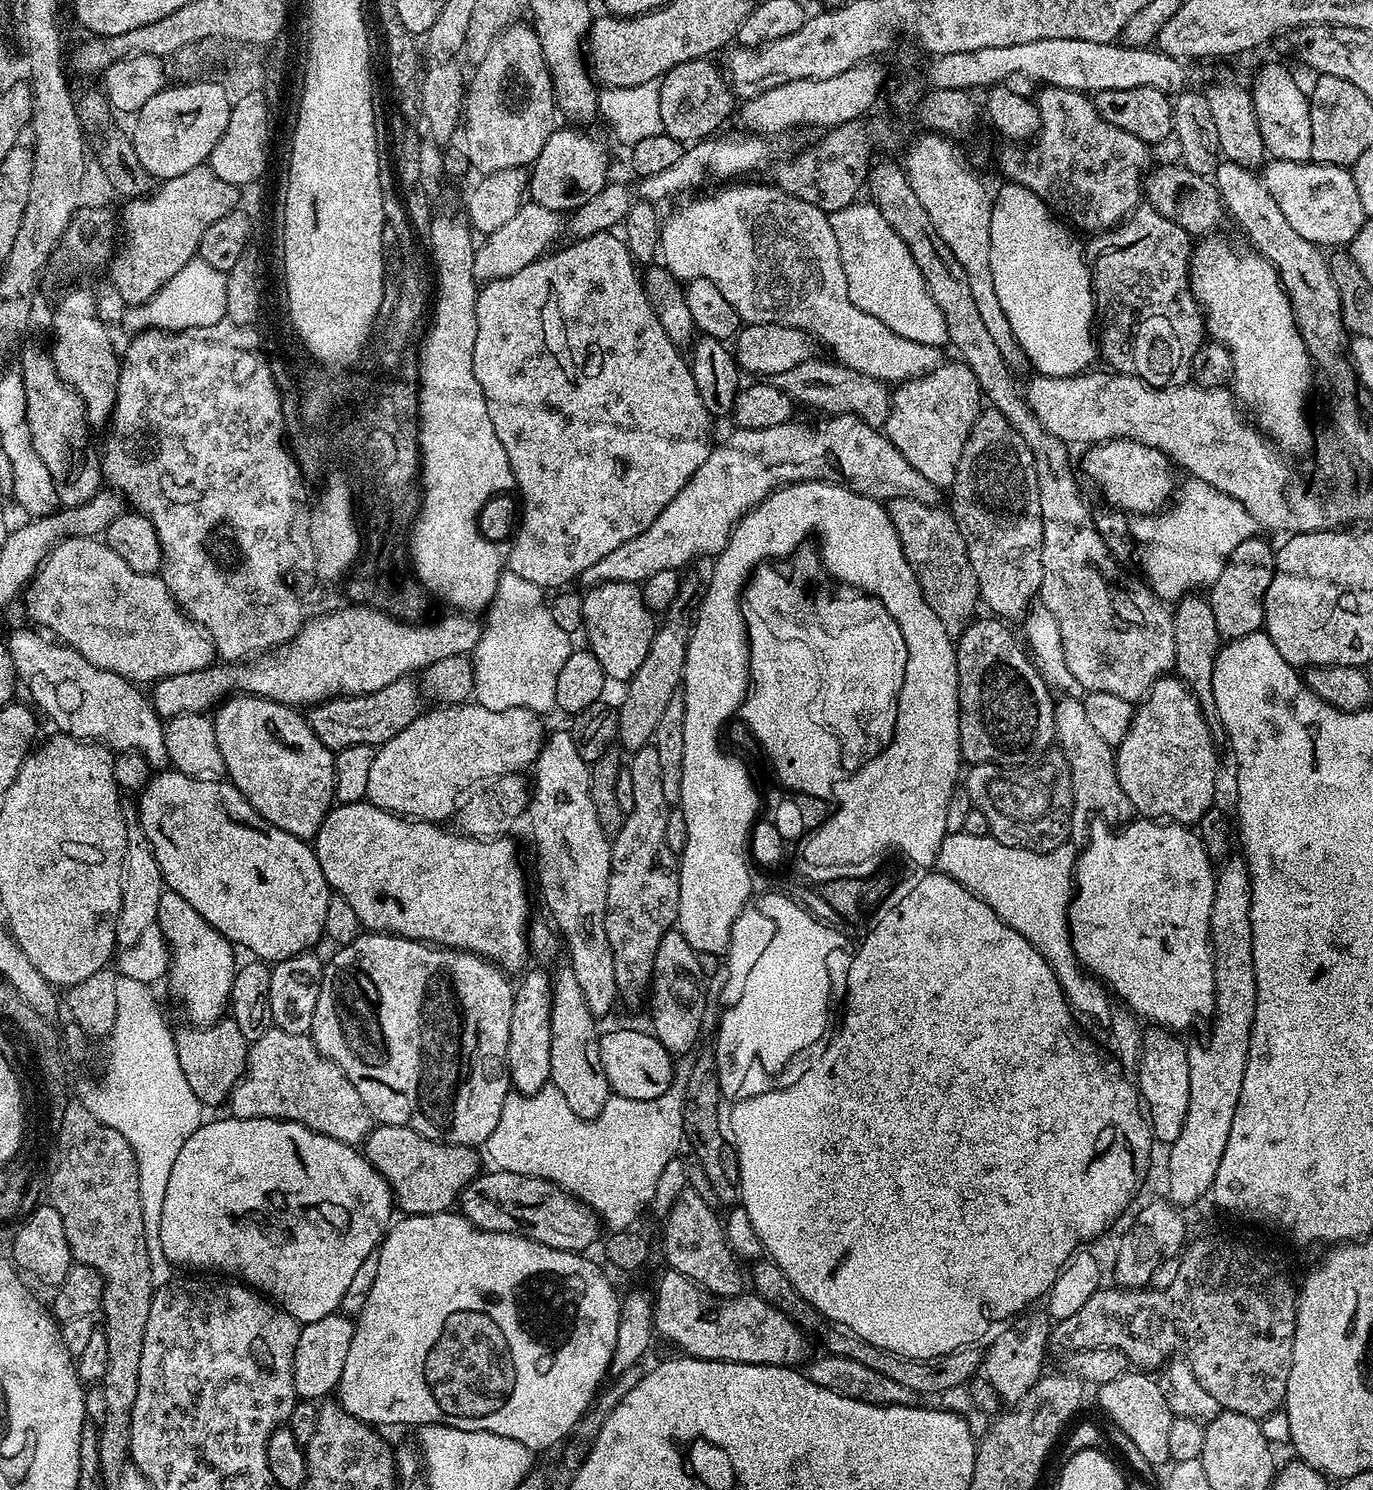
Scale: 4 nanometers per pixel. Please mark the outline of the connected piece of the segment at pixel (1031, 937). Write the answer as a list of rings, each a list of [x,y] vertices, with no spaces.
[[[950,833],[944,837],[942,846],[936,855],[935,867],[954,878],[966,890],[970,890],[979,900],[985,900],[994,910],[994,914],[1006,926],[1018,930],[1030,946],[1034,946],[1046,958],[1046,962],[1057,974],[1067,974],[1077,971],[1078,961],[1072,949],[1072,935],[1068,929],[1068,907],[1074,891],[1074,873],[1078,848],[1075,843],[1068,842],[1049,852],[1027,852],[1025,848],[1006,846],[998,842],[990,834],[975,836],[960,833]]]

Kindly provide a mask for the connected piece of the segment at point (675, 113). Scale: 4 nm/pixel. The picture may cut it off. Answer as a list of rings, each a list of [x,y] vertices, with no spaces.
[[[711,59],[691,60],[690,62],[682,62],[678,66],[670,69],[660,80],[661,98],[659,99],[659,109],[661,111],[661,126],[664,133],[670,138],[681,142],[695,142],[698,140],[707,140],[713,134],[719,133],[720,128],[728,120],[728,115],[733,115],[734,95],[725,73],[712,65]]]

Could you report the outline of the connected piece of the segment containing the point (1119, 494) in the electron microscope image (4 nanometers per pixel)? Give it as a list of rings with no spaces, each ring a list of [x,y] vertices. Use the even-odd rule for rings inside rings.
[[[1109,440],[1089,447],[1085,452],[1088,453],[1084,456],[1084,472],[1104,491],[1108,499],[1105,501],[1111,507],[1125,514],[1156,514],[1173,499],[1174,465],[1157,448],[1133,440]]]

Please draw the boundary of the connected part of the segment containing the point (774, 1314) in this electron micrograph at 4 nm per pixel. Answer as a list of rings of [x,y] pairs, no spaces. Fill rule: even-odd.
[[[671,1270],[665,1273],[656,1284],[652,1306],[656,1319],[655,1331],[659,1339],[661,1336],[662,1339],[669,1340],[674,1347],[680,1348],[676,1350],[683,1355],[699,1360],[781,1366],[800,1366],[809,1359],[809,1337],[804,1329],[760,1296],[714,1296],[682,1274]]]

